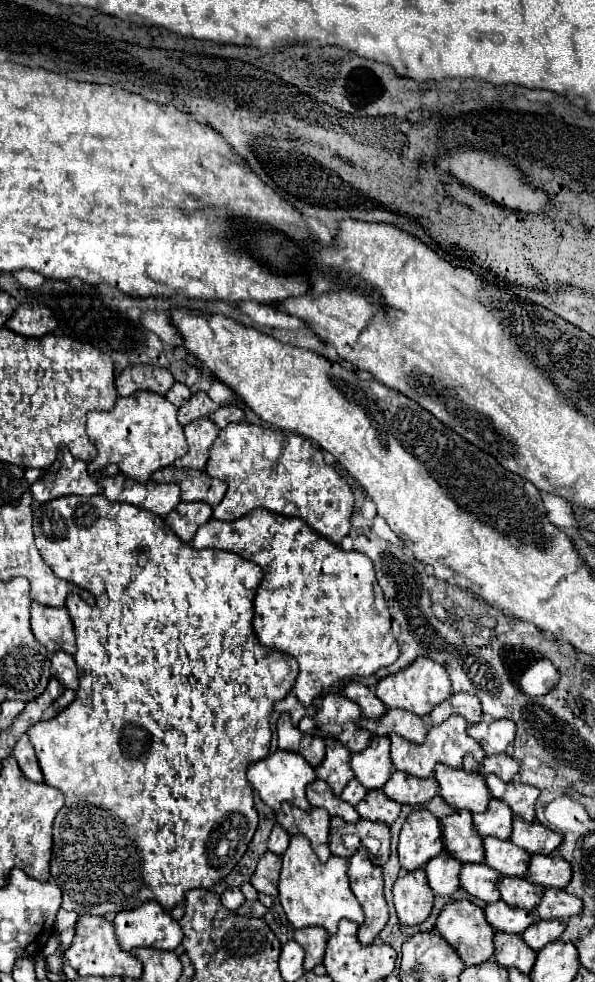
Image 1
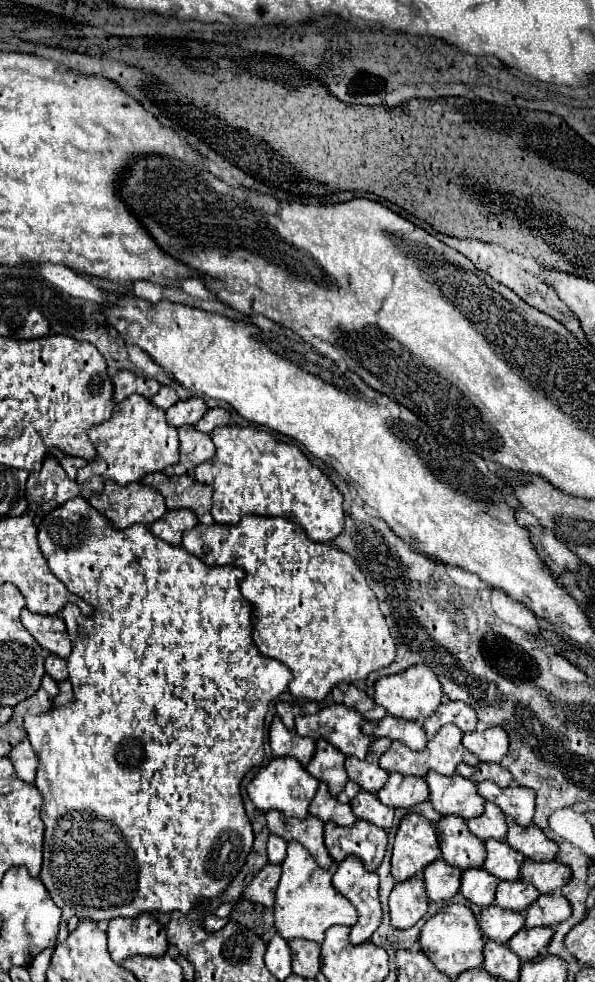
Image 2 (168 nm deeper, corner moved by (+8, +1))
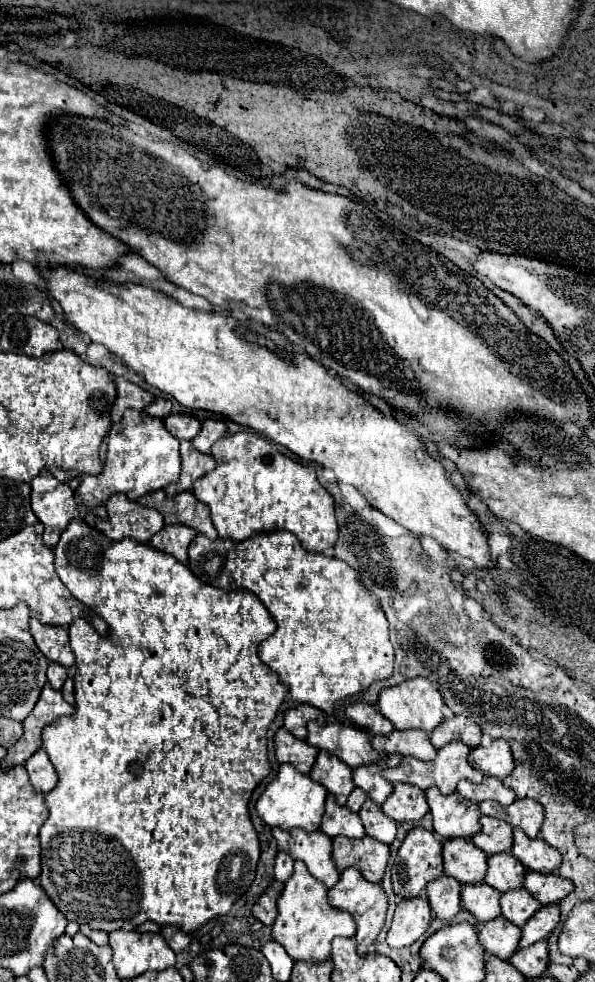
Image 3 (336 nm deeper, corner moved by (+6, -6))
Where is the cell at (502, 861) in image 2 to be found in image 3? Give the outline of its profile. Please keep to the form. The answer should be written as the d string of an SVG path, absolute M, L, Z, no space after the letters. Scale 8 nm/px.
M496 853L488 859L488 873L486 873L486 883L500 893L520 889L522 881L526 875L526 867L514 859L510 853Z

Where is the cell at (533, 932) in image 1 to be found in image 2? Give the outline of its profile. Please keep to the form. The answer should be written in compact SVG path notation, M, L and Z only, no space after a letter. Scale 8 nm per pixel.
M540 926L540 928L522 928L510 942L510 950L522 960L528 962L532 958L536 958L542 948L546 948L552 940L554 930L550 926Z

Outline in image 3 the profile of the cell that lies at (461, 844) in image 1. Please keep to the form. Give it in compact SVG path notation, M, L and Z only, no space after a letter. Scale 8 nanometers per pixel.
M448 839L442 849L444 875L454 877L462 885L478 885L488 871L488 855L474 847L468 839Z

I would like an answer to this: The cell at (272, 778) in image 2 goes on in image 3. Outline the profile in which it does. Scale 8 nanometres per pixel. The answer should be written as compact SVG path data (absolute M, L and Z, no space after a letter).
M284 763L280 765L280 771L276 779L266 787L262 797L256 803L256 811L262 817L262 821L270 827L280 827L284 831L290 831L294 827L300 827L304 831L318 831L324 815L324 801L328 791L314 783L308 775L302 775L294 765Z

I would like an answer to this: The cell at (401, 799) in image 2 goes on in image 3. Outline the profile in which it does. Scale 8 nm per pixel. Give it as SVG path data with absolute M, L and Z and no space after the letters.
M396 783L394 793L384 801L382 811L394 819L396 823L418 821L428 813L428 803L424 799L424 791L414 785Z

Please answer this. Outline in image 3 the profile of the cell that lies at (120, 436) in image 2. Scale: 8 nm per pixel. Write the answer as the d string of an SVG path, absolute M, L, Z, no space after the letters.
M130 409L118 423L113 423L108 433L108 451L104 469L96 477L86 477L74 491L74 499L80 505L102 505L114 493L124 493L130 501L140 499L146 493L164 489L176 483L181 473L181 455L178 453L178 439L174 439L162 419Z

